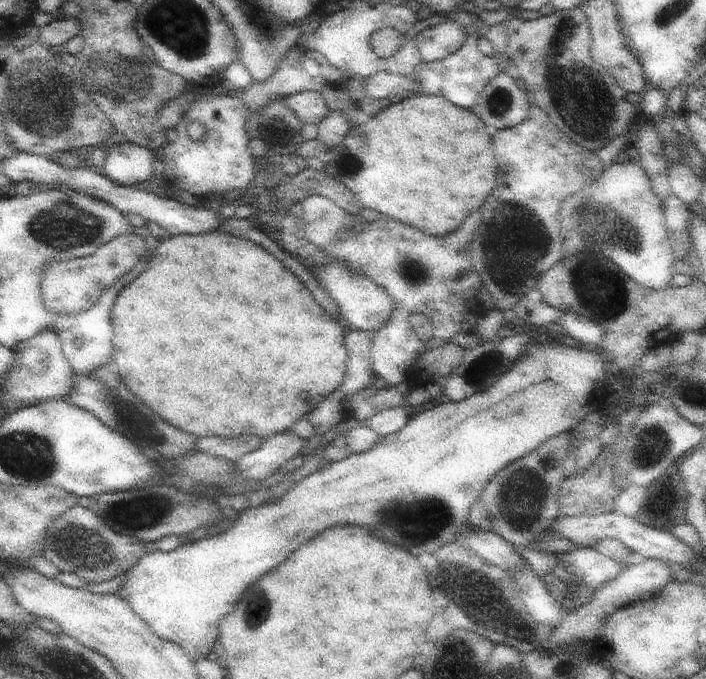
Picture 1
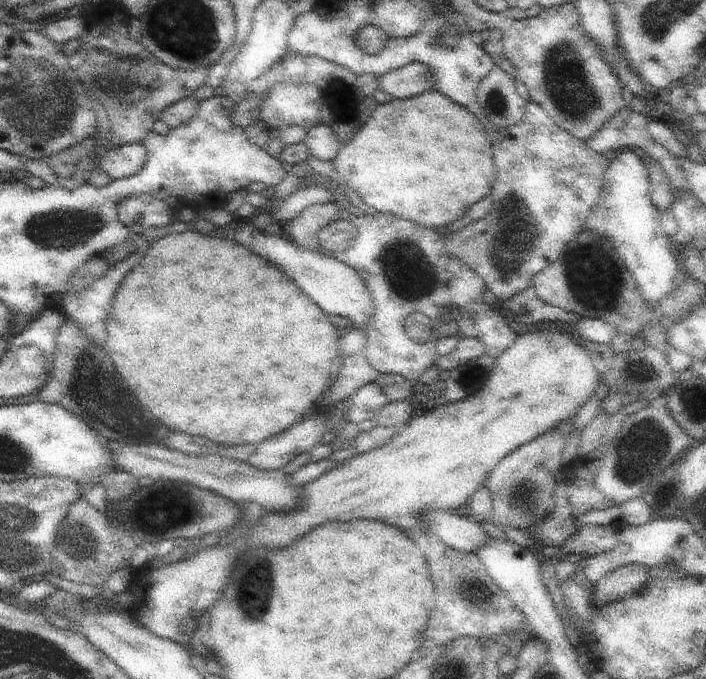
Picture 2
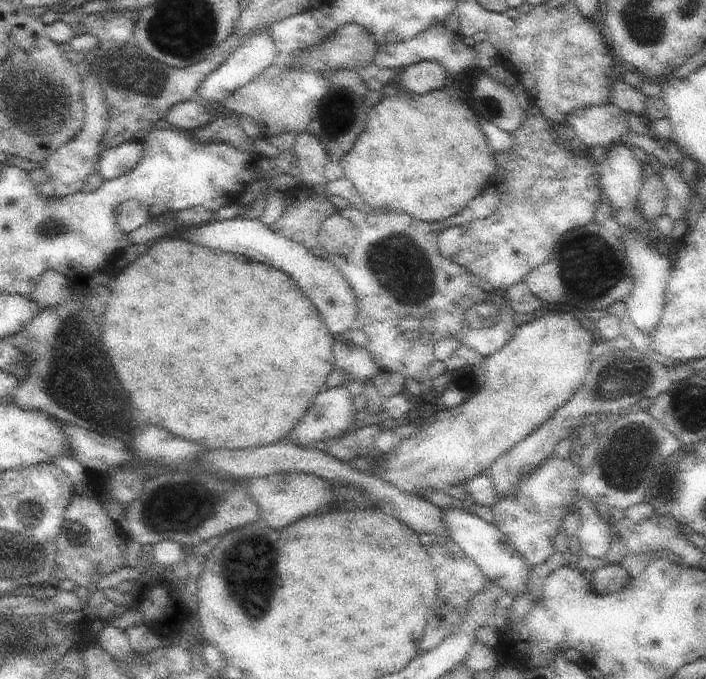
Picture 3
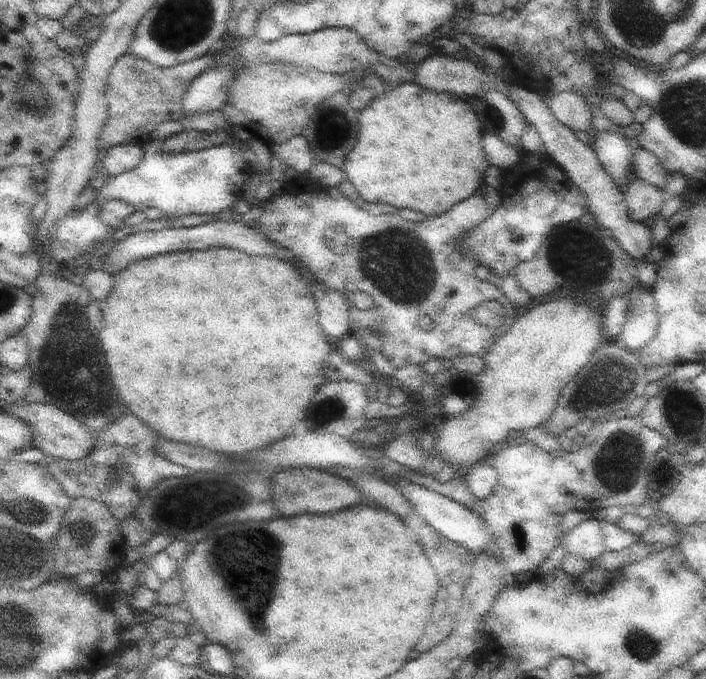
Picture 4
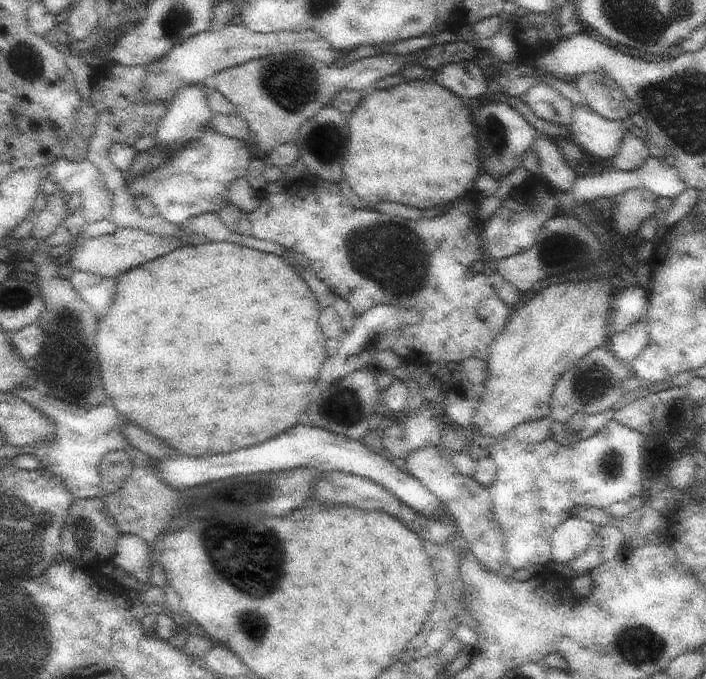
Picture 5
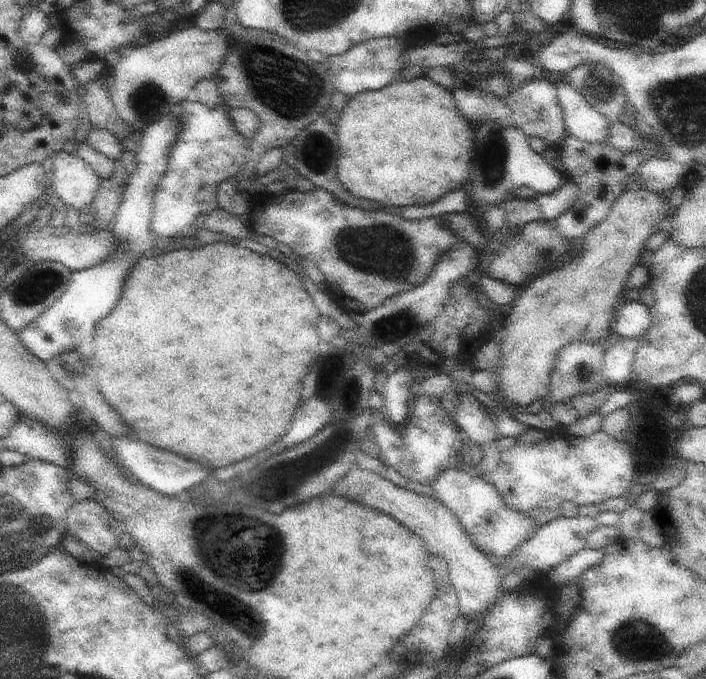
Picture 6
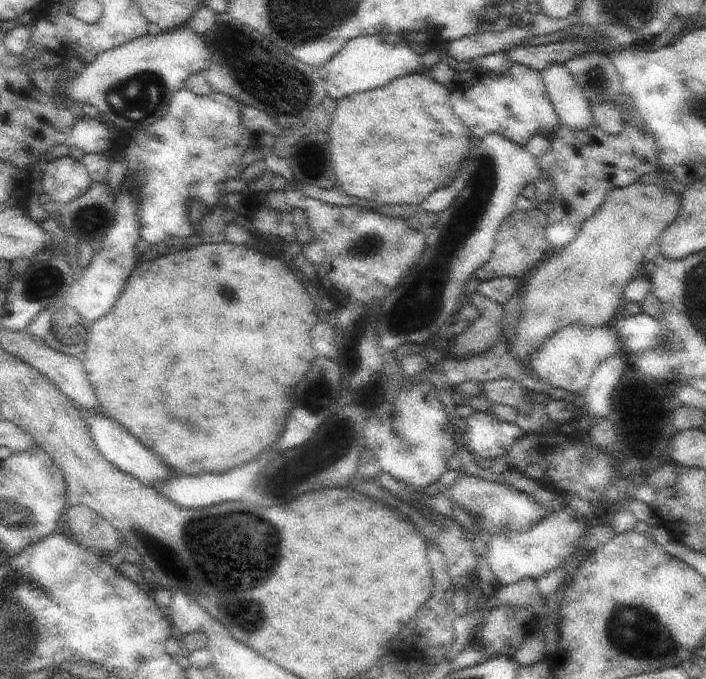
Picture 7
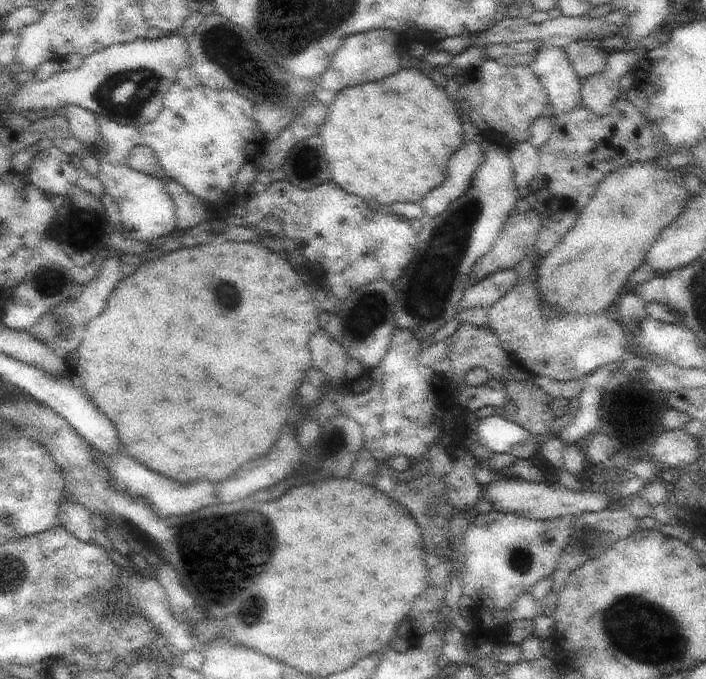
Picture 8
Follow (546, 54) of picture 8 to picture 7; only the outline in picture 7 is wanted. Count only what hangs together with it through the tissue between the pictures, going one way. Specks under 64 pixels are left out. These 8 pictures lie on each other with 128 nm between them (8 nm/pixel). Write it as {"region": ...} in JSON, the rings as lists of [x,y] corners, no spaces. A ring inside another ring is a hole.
{"region":[[[551,64],[541,73],[562,124],[575,131],[596,126],[591,104],[568,72],[566,65]]]}

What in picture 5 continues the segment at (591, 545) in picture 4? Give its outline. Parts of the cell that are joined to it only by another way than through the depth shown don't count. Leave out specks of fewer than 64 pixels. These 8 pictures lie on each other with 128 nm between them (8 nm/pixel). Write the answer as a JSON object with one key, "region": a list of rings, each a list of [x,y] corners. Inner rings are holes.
{"region":[[[570,516],[561,522],[552,535],[553,560],[568,564],[591,548],[590,542],[598,525],[588,519]]]}

